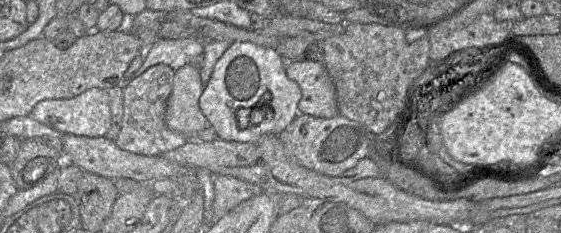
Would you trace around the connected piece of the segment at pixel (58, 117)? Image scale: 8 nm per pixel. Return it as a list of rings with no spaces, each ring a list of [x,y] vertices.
[[[91,88],[70,99],[42,100],[34,106],[29,116],[62,134],[104,137],[111,126],[108,91],[101,88]]]

